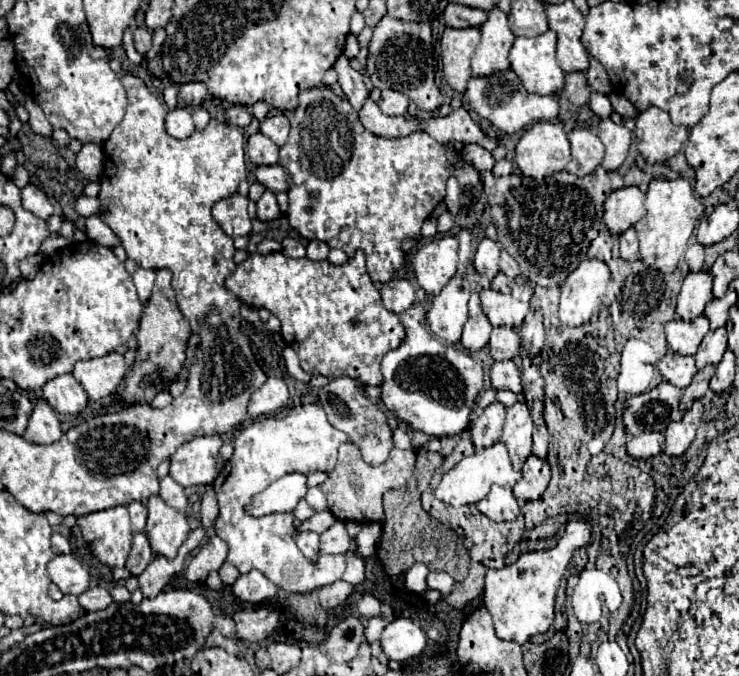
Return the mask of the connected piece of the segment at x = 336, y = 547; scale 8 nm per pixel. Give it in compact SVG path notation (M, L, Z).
M336 521L324 535L320 535L322 553L346 553L350 547L350 535L344 521Z

